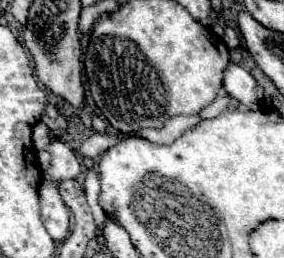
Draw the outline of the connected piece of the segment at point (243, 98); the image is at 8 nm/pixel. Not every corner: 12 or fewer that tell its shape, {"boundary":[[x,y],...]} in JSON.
{"boundary":[[229,63],[223,87],[231,97],[259,109],[263,89],[239,63]]}

